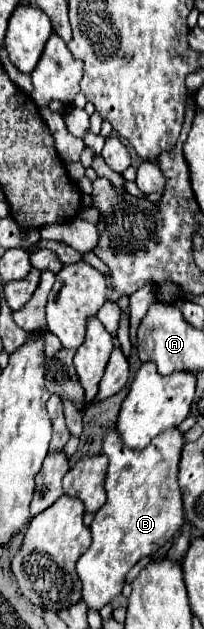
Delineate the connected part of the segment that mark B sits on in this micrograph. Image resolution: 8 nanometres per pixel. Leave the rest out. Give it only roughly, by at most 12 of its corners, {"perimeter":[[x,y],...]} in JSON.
{"perimeter":[[115,428],[107,502],[77,562],[101,610],[183,526],[183,434],[127,450]]}

